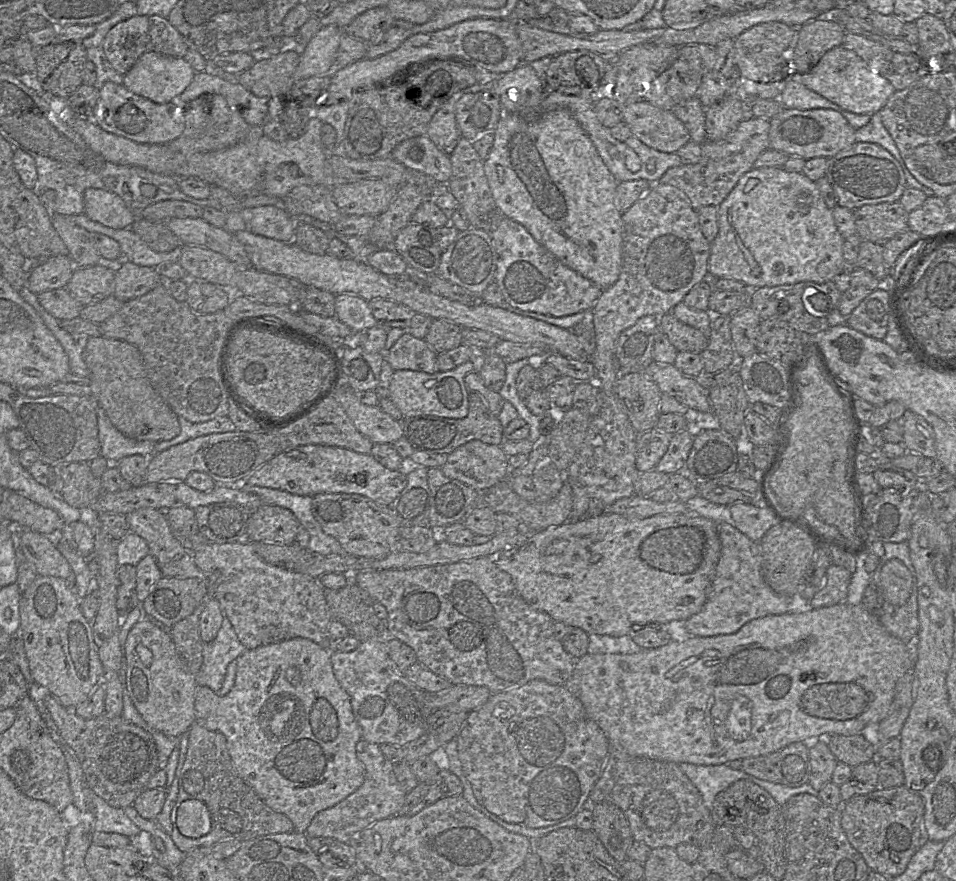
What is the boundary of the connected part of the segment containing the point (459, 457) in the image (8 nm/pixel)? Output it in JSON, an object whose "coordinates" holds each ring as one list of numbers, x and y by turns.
{"coordinates":[[472,440,448,454,441,471,448,478,485,492,505,481,511,468,501,446]]}

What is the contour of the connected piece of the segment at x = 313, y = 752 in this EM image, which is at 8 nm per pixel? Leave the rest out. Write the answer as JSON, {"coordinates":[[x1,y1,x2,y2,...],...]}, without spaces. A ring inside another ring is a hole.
{"coordinates":[[293,638,278,643,268,644,255,649,246,649,238,658,235,683,225,696,219,696,206,686,196,686,195,690,195,722,208,730,225,735,227,748,237,774,248,784,263,802,276,812,286,815,294,825,294,831,305,833,314,816,330,808,351,793,364,782,365,769,356,756,356,744,362,739,362,729,352,711,350,696,337,681,330,659,330,650,306,638]]}

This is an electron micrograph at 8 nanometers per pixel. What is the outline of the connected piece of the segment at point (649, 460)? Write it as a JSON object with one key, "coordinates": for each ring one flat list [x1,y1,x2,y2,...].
{"coordinates":[[653,428,639,434,636,448,636,468,639,473,655,469,658,462,667,452,671,435]]}

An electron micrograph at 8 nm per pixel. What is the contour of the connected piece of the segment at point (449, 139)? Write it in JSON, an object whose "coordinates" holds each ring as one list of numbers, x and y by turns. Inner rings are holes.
{"coordinates":[[462,91,455,93,433,116,426,135,445,154,451,155,462,137,455,116]]}

